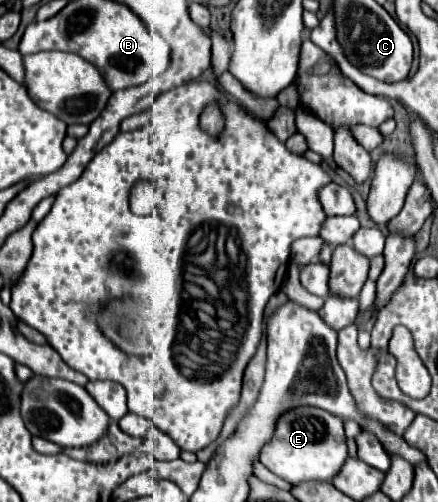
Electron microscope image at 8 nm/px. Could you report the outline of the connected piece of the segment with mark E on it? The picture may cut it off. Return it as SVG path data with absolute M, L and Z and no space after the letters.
M294 408L292 412L284 412L284 416L276 420L272 440L260 450L260 462L290 484L304 480L332 480L346 458L348 448L344 442L342 420L320 408Z

